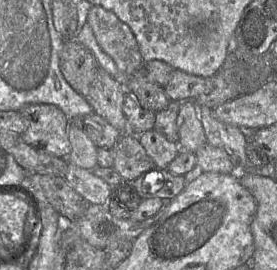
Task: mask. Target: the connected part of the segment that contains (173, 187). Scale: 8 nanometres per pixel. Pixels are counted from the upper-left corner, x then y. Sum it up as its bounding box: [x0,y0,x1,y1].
[133,167,188,201]

